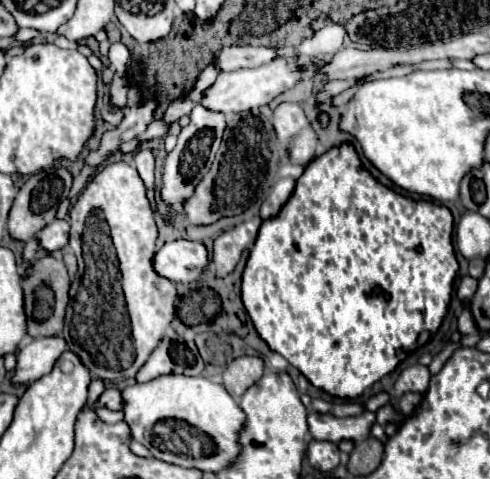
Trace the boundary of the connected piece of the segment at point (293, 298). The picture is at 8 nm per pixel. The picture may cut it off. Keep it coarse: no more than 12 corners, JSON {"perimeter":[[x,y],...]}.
{"perimeter":[[329,149],[241,297],[355,399],[439,329],[454,219]]}

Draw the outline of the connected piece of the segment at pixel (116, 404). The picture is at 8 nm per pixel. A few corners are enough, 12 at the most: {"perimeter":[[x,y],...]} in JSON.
{"perimeter":[[115,387],[105,389],[97,405],[123,411],[123,395]]}

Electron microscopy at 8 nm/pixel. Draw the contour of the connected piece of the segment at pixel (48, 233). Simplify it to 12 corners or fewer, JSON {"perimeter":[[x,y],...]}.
{"perimeter":[[55,219],[39,233],[45,253],[63,249],[69,241],[69,223]]}

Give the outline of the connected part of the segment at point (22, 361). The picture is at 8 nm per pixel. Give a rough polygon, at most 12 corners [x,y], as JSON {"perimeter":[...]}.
{"perimeter":[[61,337],[31,339],[17,353],[11,383],[47,375],[63,351]]}

